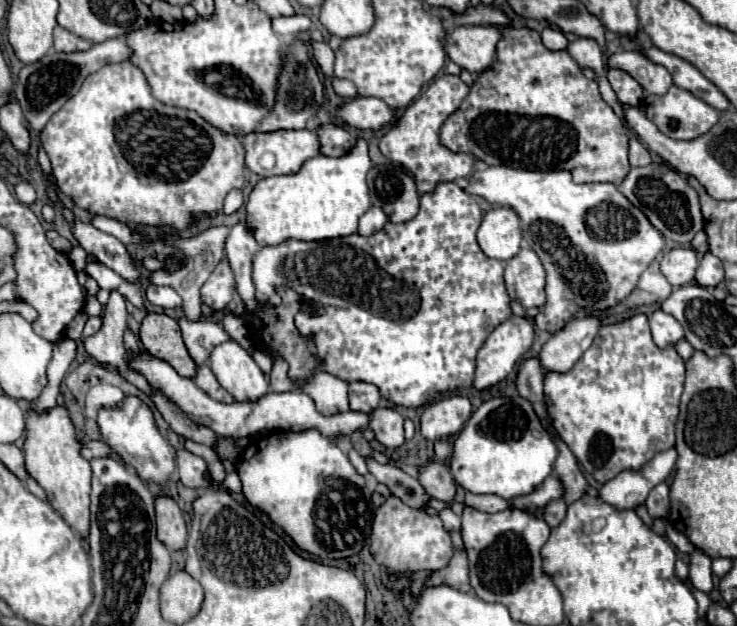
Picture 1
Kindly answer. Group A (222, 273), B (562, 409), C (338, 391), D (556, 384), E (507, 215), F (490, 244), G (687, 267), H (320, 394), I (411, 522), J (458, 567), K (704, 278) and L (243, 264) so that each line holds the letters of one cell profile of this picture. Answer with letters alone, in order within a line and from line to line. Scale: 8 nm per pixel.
A
B D
C H
E F
G
I
J
K
L

